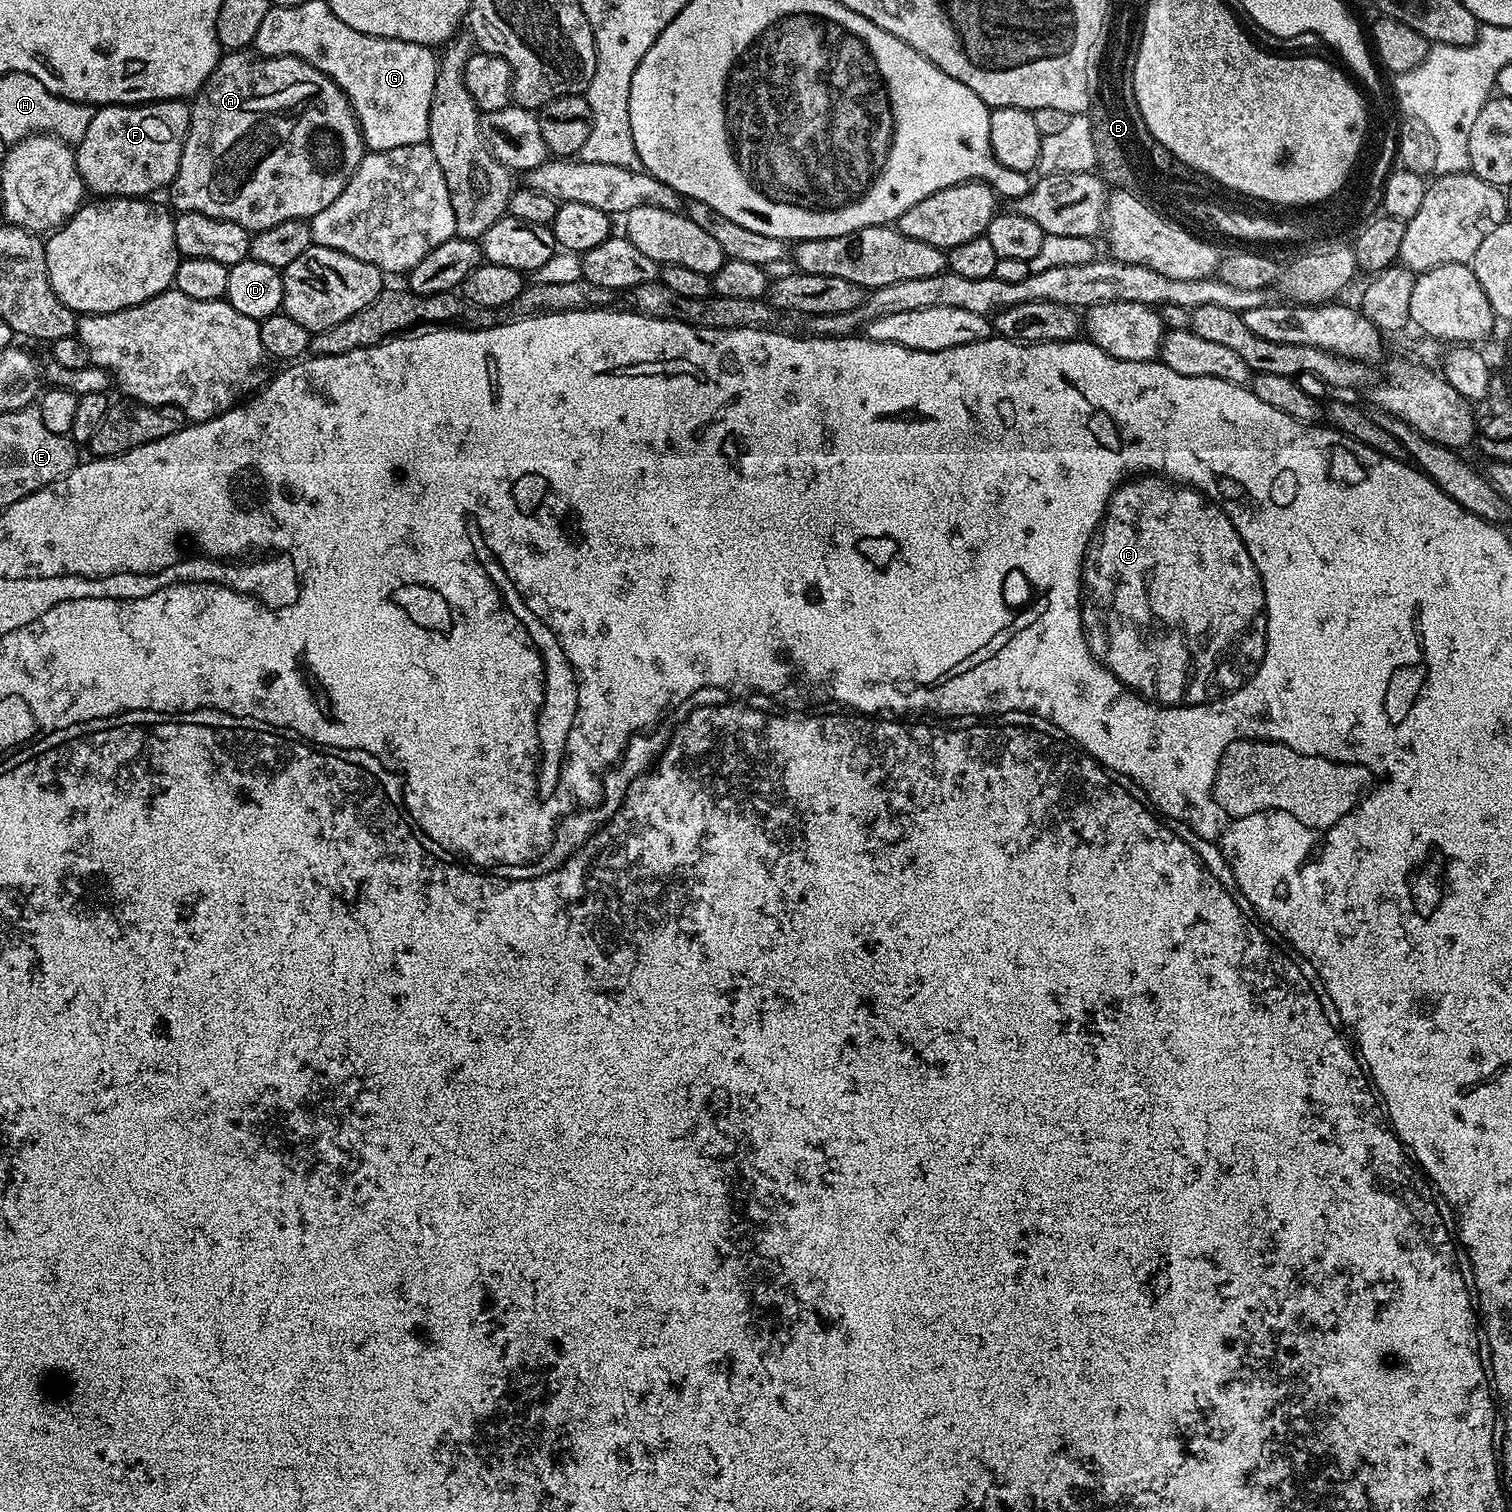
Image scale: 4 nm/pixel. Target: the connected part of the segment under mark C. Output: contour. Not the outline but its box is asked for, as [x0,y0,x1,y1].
[1080,474,1268,706]

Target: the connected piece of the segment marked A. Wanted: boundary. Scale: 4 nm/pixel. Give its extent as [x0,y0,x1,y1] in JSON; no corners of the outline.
[170,50,366,234]

